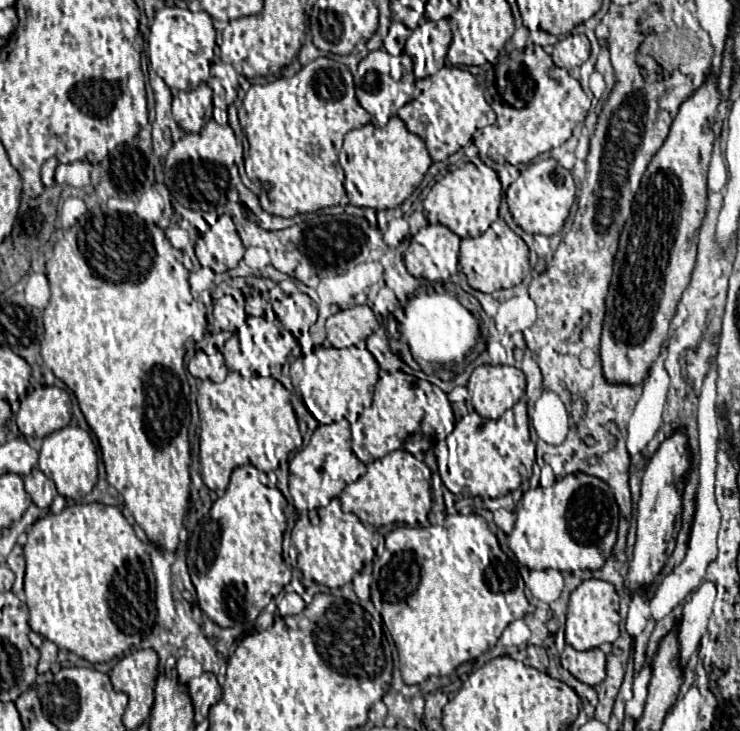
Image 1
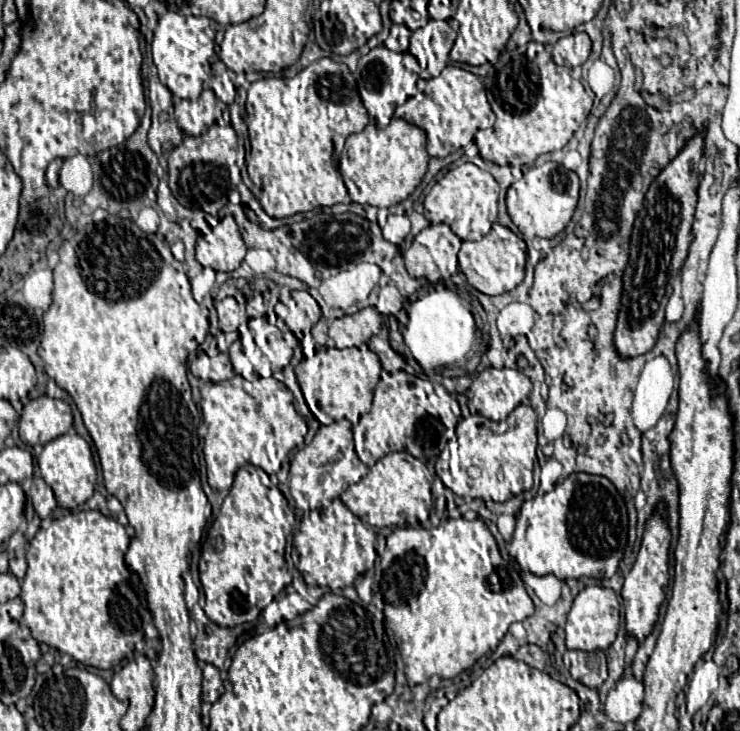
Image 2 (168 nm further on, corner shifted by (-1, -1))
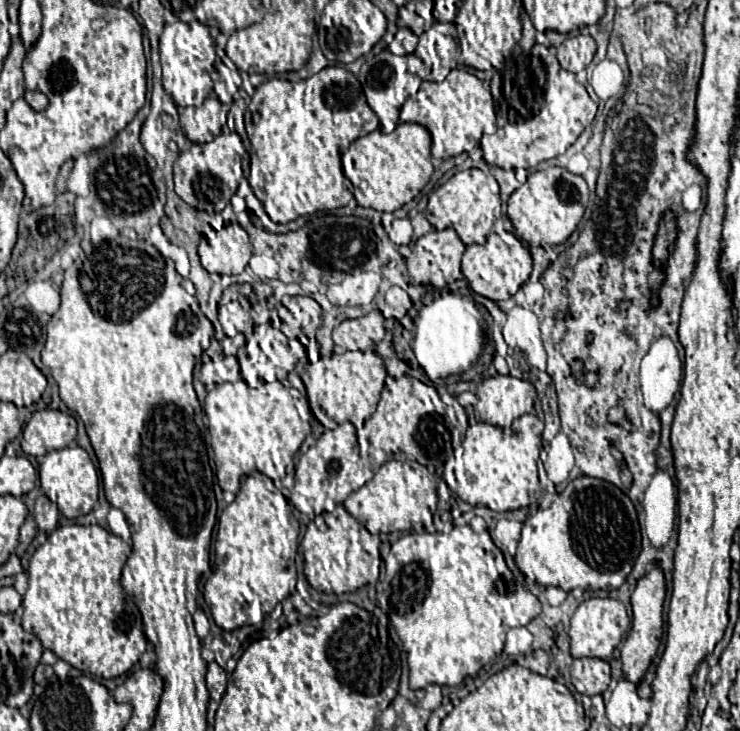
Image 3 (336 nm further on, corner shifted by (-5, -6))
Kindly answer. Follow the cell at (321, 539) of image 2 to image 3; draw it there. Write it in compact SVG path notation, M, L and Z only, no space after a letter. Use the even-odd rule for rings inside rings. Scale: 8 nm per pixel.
M339 504L333 513L325 512L325 515L317 515L306 531L300 542L299 551L304 556L304 575L313 589L327 594L345 594L355 592L357 588L378 580L382 563L379 552L380 538L368 532L345 510L343 504ZM331 526L339 530L333 530Z

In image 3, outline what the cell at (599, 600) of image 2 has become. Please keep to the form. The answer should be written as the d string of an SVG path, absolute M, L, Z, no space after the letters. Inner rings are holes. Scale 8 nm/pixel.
M591 598L579 604L575 614L571 616L571 656L573 658L601 658L607 660L623 636L629 632L631 620L627 616L625 606L613 598Z

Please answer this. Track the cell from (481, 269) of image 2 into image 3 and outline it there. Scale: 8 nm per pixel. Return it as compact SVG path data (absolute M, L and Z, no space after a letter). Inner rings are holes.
M493 232L493 234L489 234L489 238L483 246L467 246L461 260L461 271L473 292L477 292L493 302L499 302L499 300L511 298L521 288L521 284L529 278L531 254L521 244L517 244L517 246L505 244L499 238L499 234Z

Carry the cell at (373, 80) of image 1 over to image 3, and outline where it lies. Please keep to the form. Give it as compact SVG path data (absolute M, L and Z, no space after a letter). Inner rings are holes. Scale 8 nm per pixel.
M383 50L381 54L369 58L363 62L361 72L359 72L359 82L363 86L363 92L367 96L367 102L371 106L371 110L377 114L379 118L379 128L383 132L393 132L397 122L399 122L399 110L405 104L405 100L416 94L419 87L426 76L429 74L424 62L415 54L407 54L404 56L395 56L389 50Z

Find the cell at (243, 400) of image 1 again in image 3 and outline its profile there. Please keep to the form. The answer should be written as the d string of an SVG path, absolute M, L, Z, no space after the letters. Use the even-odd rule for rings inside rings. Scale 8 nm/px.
M243 380L233 384L225 382L207 394L205 414L209 418L210 445L215 454L215 475L223 490L237 494L239 478L253 470L259 470L277 482L294 468L293 458L299 452L305 434L289 392L277 392L275 398L261 394Z

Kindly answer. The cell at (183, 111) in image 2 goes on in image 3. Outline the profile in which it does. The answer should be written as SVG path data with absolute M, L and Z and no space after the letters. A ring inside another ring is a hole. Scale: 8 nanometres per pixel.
M215 97L207 98L201 107L179 108L179 120L185 136L193 143L208 143L211 138L216 137L222 129L223 107L230 109L230 105L221 104Z

